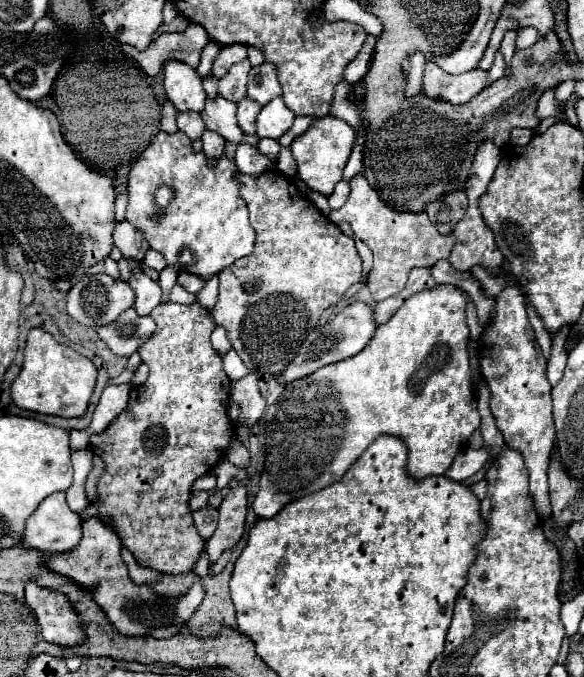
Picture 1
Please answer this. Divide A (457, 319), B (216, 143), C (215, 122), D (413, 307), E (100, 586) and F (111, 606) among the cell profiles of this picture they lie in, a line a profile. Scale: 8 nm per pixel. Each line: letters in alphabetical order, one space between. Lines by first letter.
A D
B
C
E F

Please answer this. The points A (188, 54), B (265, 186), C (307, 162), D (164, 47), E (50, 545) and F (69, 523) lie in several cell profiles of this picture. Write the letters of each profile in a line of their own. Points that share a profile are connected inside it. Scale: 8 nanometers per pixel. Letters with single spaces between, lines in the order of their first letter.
A D
B
C
E F

